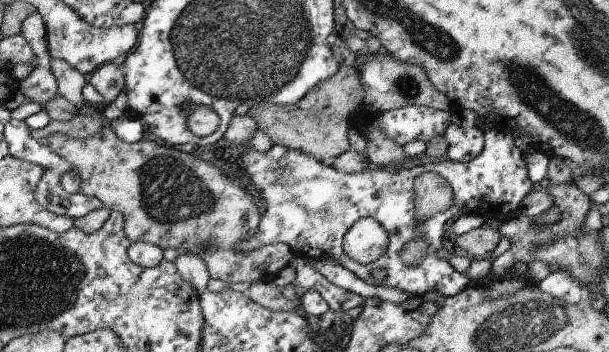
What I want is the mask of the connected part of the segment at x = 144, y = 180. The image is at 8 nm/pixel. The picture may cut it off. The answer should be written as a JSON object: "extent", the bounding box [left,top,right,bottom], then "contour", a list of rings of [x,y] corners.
{"extent":[44,58,293,284],"contour":[[[51,58],[50,68],[56,77],[58,94],[69,100],[80,114],[86,116],[98,116],[104,120],[104,128],[91,136],[90,138],[68,138],[68,136],[53,133],[46,138],[44,146],[66,158],[70,164],[76,166],[77,171],[82,175],[82,190],[79,193],[89,197],[96,197],[105,208],[111,211],[121,212],[126,216],[126,225],[124,234],[128,235],[130,242],[142,241],[145,243],[160,246],[162,250],[175,248],[179,253],[198,254],[206,266],[208,266],[211,278],[218,278],[227,284],[238,282],[258,282],[262,280],[273,280],[276,274],[286,268],[293,259],[292,251],[284,243],[256,248],[248,254],[240,254],[234,250],[238,241],[248,240],[248,237],[254,236],[258,230],[258,223],[261,219],[260,210],[254,202],[254,196],[246,192],[239,176],[228,172],[224,174],[218,166],[212,162],[206,162],[198,157],[198,154],[184,154],[180,148],[170,148],[170,146],[158,146],[158,142],[152,140],[142,140],[135,143],[122,142],[119,136],[110,129],[112,120],[105,118],[100,110],[94,106],[84,104],[84,88],[86,78],[84,74],[78,72],[77,68],[65,60],[56,60]]]}

